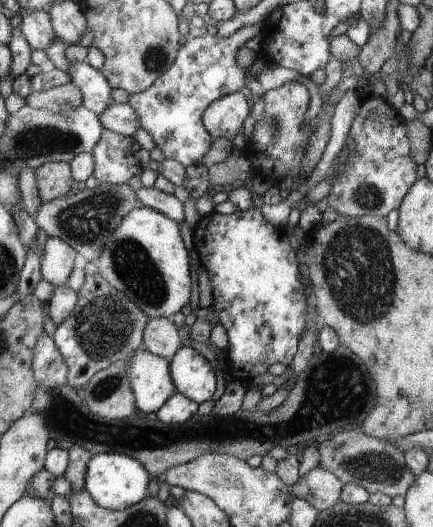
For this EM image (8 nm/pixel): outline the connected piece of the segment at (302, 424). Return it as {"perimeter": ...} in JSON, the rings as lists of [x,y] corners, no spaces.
{"perimeter":[[[338,345],[332,353],[316,350],[302,373],[296,375],[286,401],[266,413],[254,409],[238,410],[220,417],[210,410],[208,414],[196,414],[180,425],[166,425],[158,419],[148,420],[138,413],[112,420],[93,414],[68,384],[46,389],[38,383],[33,404],[26,412],[28,415],[44,413],[49,435],[56,440],[56,446],[68,450],[72,445],[80,445],[88,449],[92,456],[127,454],[142,462],[144,469],[154,477],[176,464],[194,461],[208,452],[234,455],[245,460],[250,455],[263,456],[276,445],[303,447],[329,437],[332,431],[359,427],[375,405],[374,381],[370,379],[366,367],[346,346]]]}

